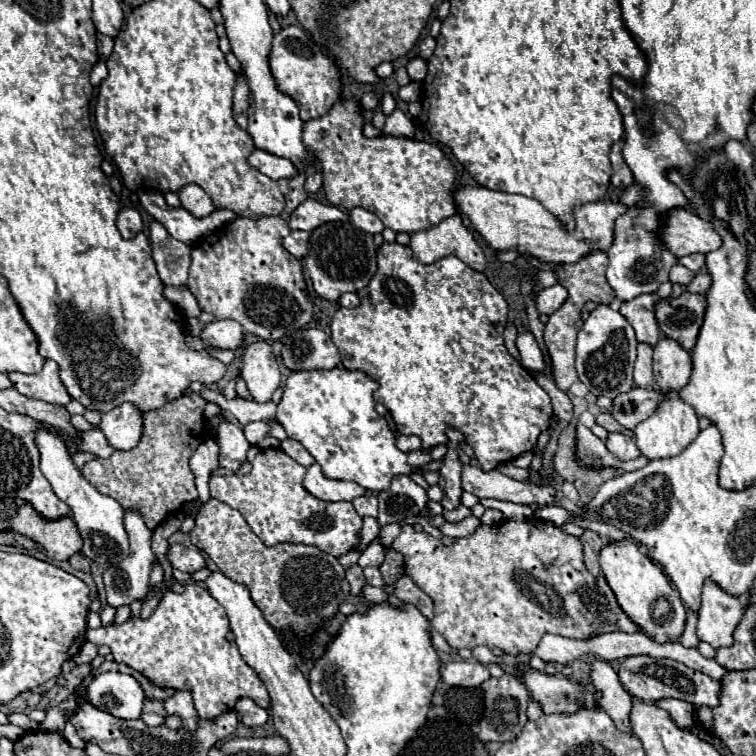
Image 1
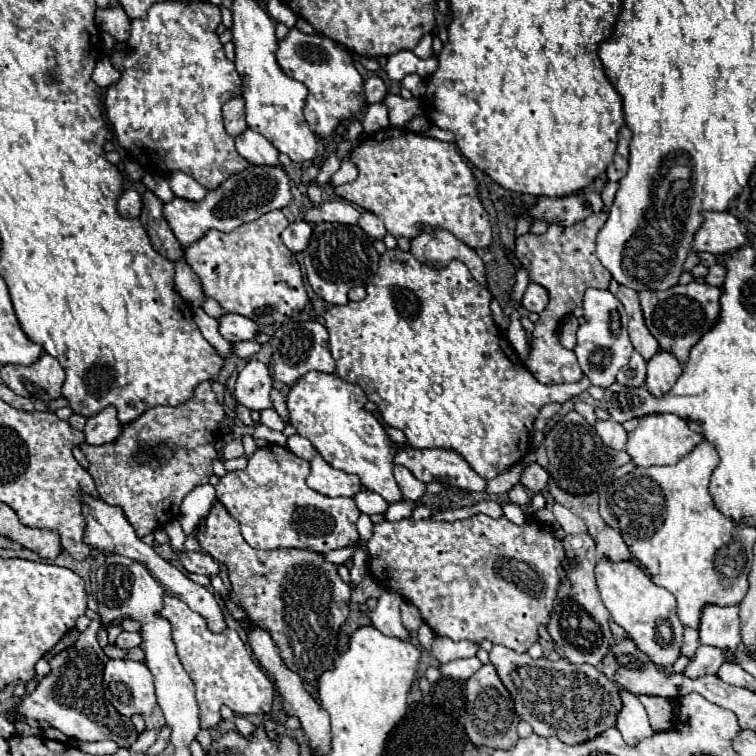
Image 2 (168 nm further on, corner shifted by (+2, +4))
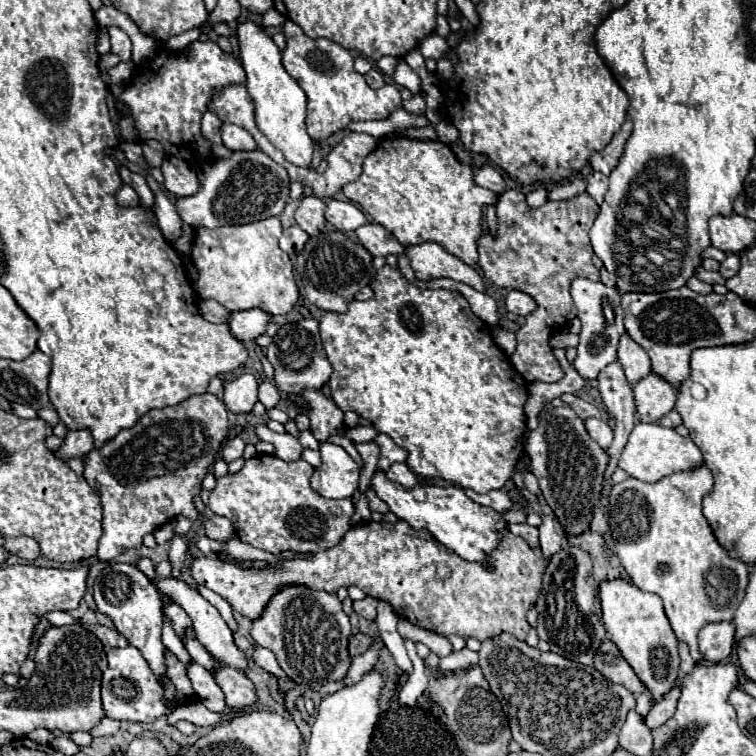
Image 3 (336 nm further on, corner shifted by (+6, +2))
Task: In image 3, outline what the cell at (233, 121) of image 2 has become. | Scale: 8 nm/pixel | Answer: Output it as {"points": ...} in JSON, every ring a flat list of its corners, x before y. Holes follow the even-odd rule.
{"points":[[205,112,203,120,201,120,201,134,203,134,203,138,211,140,213,144,221,144,221,132,219,132,219,128,221,128,221,120,217,118,217,114]]}

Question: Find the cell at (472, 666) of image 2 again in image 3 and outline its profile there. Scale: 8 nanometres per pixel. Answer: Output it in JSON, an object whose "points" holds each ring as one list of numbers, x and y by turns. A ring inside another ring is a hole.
{"points":[[463,648,459,652,451,652,449,656,441,658,439,668,443,672,453,672,453,670,467,670,471,666,477,666,477,652,471,652,469,648]]}

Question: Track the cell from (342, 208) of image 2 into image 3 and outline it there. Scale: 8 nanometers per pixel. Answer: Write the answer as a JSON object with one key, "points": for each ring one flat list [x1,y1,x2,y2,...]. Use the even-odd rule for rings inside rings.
{"points":[[329,200,325,218,329,224,333,224,341,232,351,232,357,230,359,226,367,224,365,214,351,202,341,202,341,200]]}

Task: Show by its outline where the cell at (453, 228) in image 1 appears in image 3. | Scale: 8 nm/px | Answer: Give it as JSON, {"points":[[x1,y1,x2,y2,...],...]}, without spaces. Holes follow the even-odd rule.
{"points":[[423,242,417,246,409,246,405,254,411,260,411,268,415,270,415,276,419,280,433,280,433,278,453,278,457,282,469,284,471,288,485,292,481,276,475,272,475,268,463,264,459,258,443,250,435,242]]}

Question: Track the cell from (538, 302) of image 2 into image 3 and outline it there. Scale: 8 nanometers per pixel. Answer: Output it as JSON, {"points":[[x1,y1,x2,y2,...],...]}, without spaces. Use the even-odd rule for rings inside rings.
{"points":[[511,290,505,298,505,308,517,316,527,316,529,312,535,310,535,302,533,298,529,298,529,294,519,292,519,290]]}

